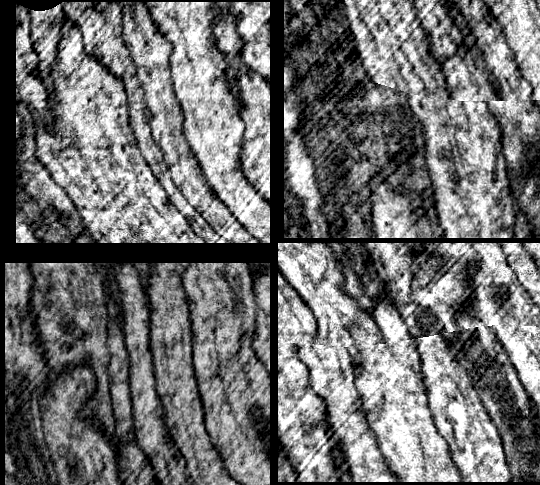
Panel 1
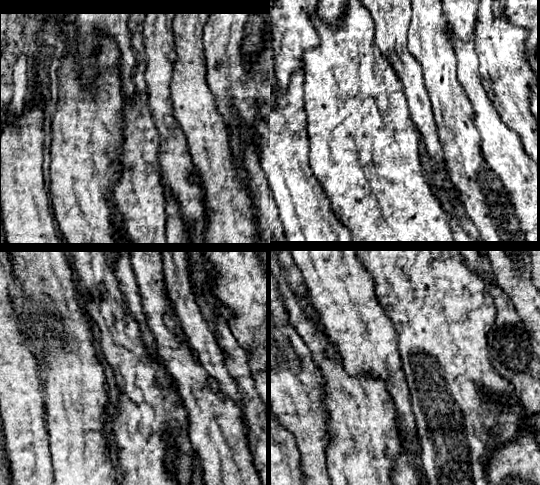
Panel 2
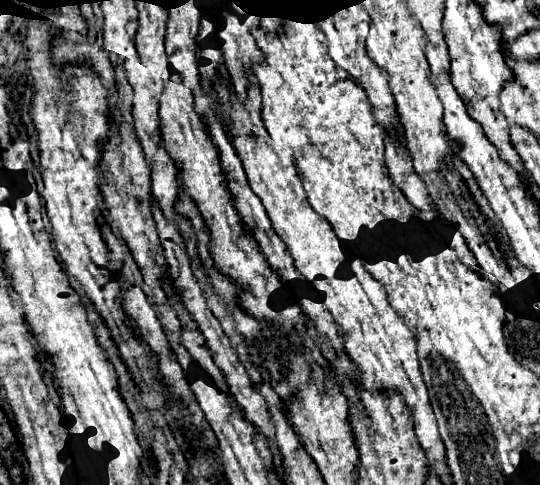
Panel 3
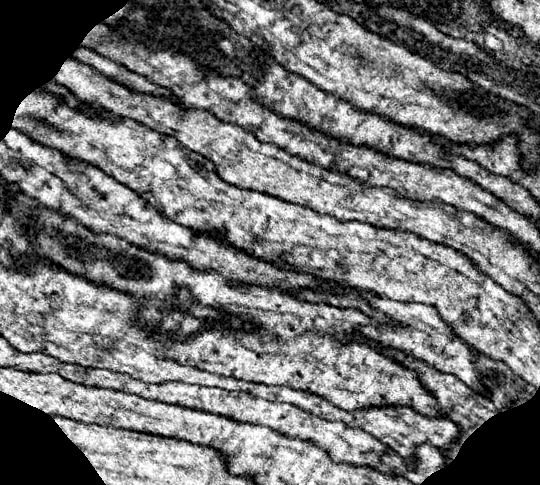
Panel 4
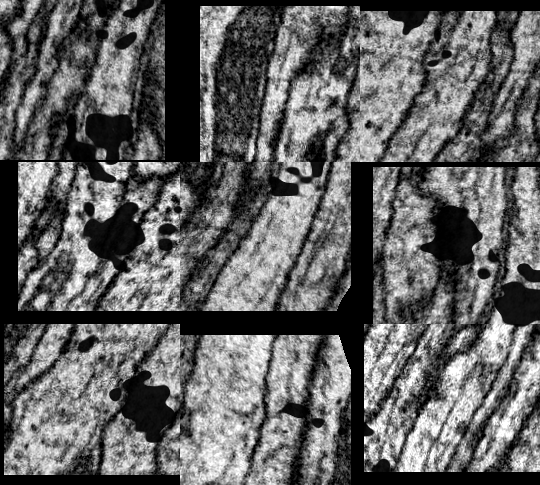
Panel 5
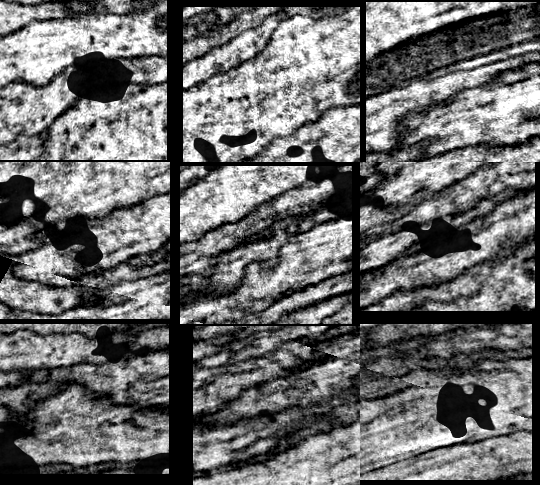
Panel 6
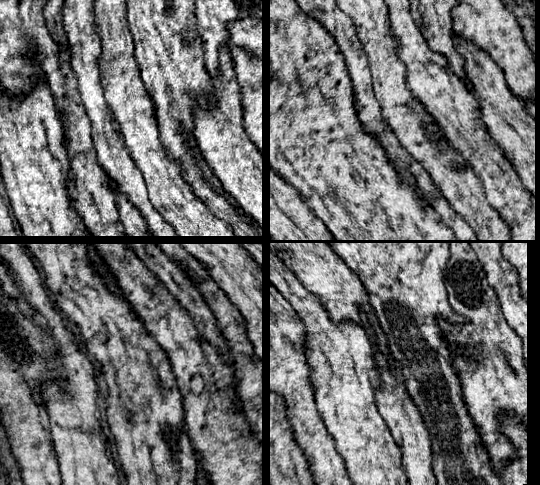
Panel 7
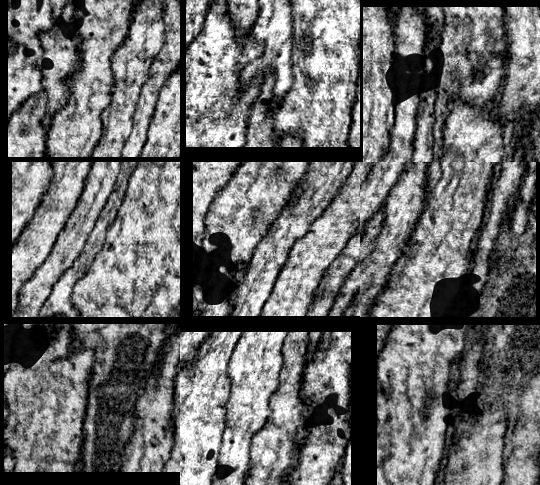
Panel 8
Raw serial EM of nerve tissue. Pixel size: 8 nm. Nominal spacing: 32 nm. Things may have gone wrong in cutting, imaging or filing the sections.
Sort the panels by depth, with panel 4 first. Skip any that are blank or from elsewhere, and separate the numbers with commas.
4, 1, 8, 7, 2, 3, 6, 5

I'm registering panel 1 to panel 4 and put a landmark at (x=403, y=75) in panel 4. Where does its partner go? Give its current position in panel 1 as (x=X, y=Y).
(x=377, y=29)

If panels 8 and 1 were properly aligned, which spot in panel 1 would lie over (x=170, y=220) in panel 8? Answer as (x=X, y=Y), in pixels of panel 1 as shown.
(x=119, y=216)

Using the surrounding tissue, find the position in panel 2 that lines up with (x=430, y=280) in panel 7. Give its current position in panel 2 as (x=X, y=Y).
(x=471, y=337)

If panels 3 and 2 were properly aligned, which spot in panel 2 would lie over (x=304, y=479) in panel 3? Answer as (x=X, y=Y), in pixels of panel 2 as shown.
(x=280, y=453)

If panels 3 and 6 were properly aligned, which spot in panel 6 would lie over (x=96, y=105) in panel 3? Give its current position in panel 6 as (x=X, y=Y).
(x=84, y=400)

